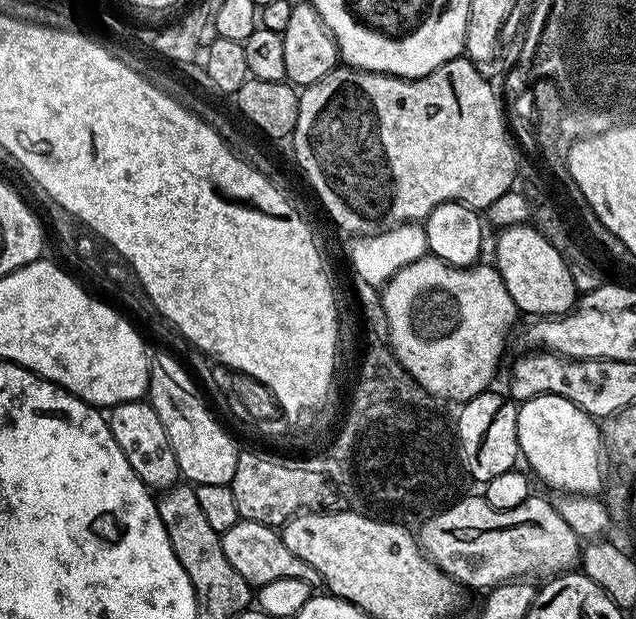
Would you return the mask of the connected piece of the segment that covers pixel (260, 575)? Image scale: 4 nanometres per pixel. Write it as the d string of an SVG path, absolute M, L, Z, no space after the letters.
M239 519L235 525L228 527L226 533L221 534L221 538L228 563L232 563L236 572L244 575L244 579L252 587L272 583L272 579L301 579L302 582L308 583L311 591L323 588L320 571L316 571L316 567L308 567L308 563L304 563L300 555L292 555L292 551L284 547L282 534L275 526Z

